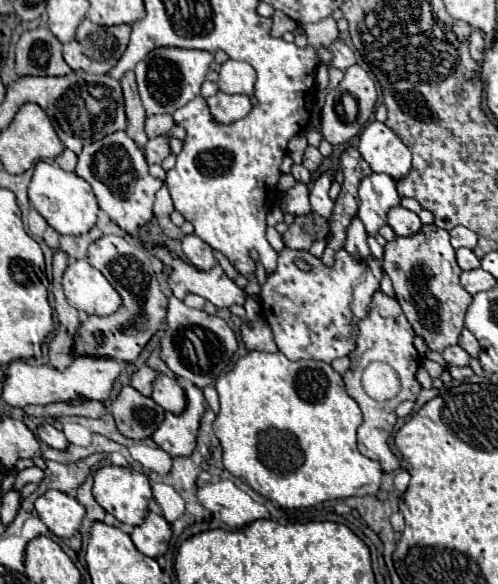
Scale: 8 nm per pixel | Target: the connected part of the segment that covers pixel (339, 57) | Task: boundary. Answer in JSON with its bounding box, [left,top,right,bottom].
[327,40,355,72]

